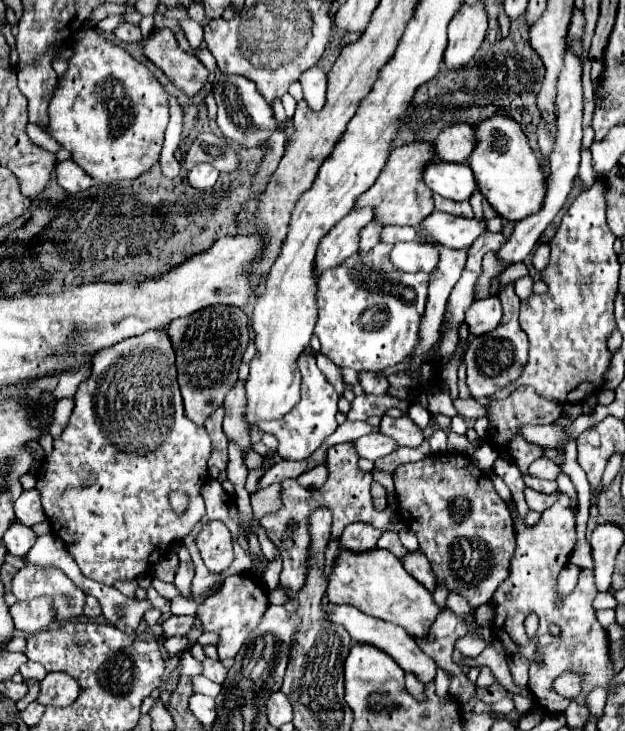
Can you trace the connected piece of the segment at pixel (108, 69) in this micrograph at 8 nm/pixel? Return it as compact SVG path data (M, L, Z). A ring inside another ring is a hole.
M86 26L82 28L78 34L76 34L76 46L74 46L74 56L70 60L70 66L68 66L68 72L60 78L60 84L58 84L58 90L52 98L52 104L50 104L50 128L48 128L48 134L60 144L64 146L66 150L72 152L72 160L88 174L92 176L96 182L104 182L104 184L112 184L112 182L120 182L120 180L134 180L138 176L142 176L144 172L148 172L160 158L160 150L162 150L162 144L164 144L164 130L168 126L168 94L164 92L164 88L158 84L158 80L152 76L152 72L136 62L124 48L120 46L114 46L110 44L108 40L104 40L102 34L98 34L94 28Z

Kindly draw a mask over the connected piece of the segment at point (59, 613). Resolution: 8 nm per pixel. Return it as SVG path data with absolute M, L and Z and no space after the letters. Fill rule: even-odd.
M26 564L12 580L12 594L18 600L32 600L38 596L52 596L56 608L56 622L74 620L82 614L86 594L80 592L72 580L60 570L50 566Z

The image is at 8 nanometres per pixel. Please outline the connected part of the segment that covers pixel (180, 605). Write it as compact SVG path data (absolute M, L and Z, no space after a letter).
M221 586L215 587L207 595L203 595L195 600L190 600L184 597L177 597L171 601L170 611L173 615L184 616L194 614L197 608L210 595L217 592Z

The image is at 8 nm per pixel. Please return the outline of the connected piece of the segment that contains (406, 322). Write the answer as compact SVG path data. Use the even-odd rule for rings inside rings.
M376 244L368 252L356 252L344 260L344 264L324 270L318 280L318 324L314 334L320 338L320 352L334 364L356 372L386 370L408 358L408 352L416 348L420 316L424 314L428 282L422 282L422 274L406 274L396 270L388 256L382 256L382 252L388 254L390 250L380 250L380 244Z

